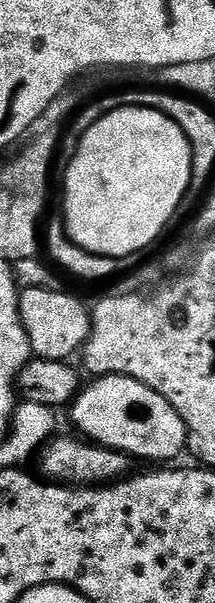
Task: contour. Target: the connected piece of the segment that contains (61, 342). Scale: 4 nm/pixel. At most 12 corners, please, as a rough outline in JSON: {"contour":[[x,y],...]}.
{"contour":[[21,288],[20,321],[39,359],[69,360],[91,308],[68,291]]}

